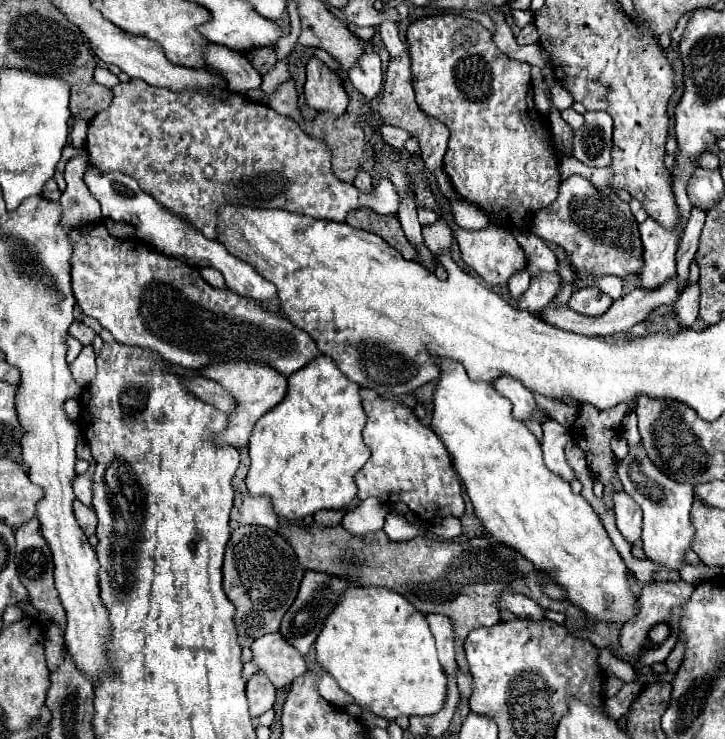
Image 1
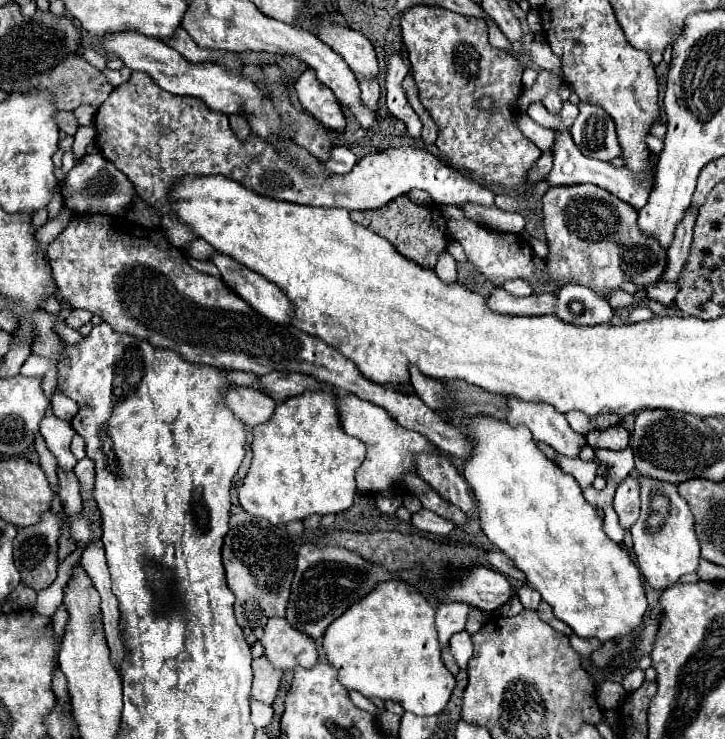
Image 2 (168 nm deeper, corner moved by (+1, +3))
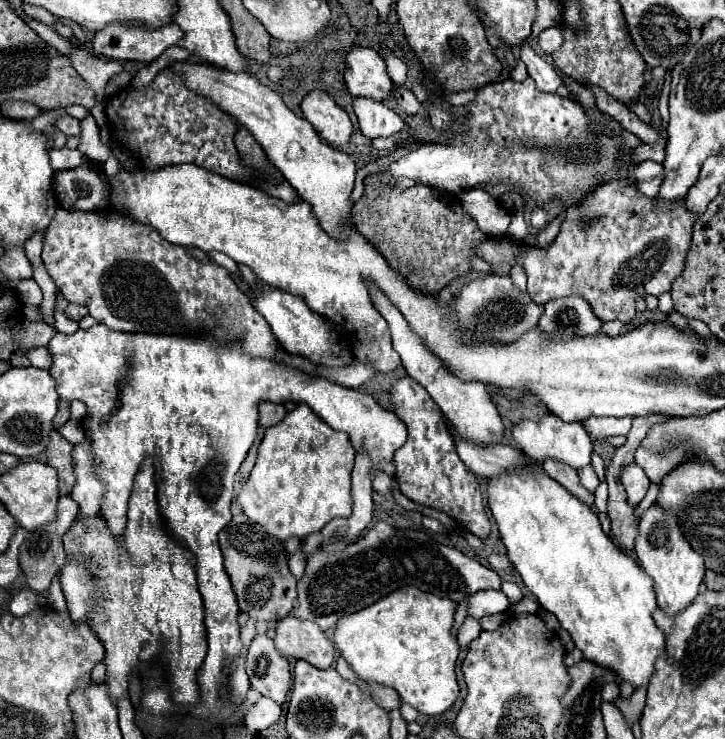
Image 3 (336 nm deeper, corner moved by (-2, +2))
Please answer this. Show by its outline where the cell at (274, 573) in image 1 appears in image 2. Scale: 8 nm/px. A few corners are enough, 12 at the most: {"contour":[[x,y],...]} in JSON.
{"contour":[[232,515],[222,561],[242,629],[284,617],[296,569],[286,531]]}

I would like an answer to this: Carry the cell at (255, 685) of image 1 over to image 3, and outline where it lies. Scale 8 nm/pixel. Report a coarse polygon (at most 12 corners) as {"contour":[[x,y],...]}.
{"contour":[[257,634],[245,670],[259,694],[285,702],[289,662],[267,634]]}

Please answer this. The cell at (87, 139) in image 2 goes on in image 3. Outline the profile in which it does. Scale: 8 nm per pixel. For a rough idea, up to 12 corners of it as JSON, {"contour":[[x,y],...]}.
{"contour":[[67,146],[49,150],[55,172],[71,170],[85,162],[79,150]]}

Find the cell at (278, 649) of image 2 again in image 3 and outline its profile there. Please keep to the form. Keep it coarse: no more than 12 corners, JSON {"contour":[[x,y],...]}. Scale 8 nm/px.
{"contour":[[279,620],[275,646],[317,668],[335,664],[335,644],[309,620]]}

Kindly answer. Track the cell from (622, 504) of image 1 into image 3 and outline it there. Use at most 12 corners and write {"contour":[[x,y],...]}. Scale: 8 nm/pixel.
{"contour":[[637,464],[621,472],[629,504],[637,506],[651,482]]}

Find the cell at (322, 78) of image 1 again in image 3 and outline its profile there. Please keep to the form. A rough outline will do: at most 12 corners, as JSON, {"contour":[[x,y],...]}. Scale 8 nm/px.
{"contour":[[325,90],[301,102],[305,120],[339,148],[353,130],[345,110]]}

